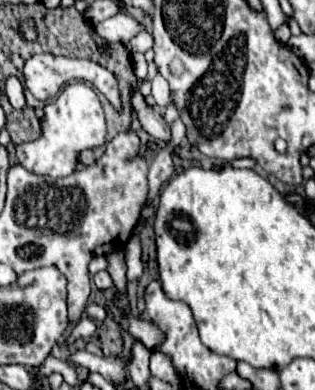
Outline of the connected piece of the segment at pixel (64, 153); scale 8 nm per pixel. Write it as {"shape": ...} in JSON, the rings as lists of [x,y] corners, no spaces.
{"shape":[[[86,82],[68,84],[60,96],[44,106],[44,118],[40,120],[40,136],[32,142],[22,142],[16,146],[18,162],[32,174],[64,178],[78,166],[78,156],[86,148],[98,148],[106,140],[104,110],[92,86]]]}

